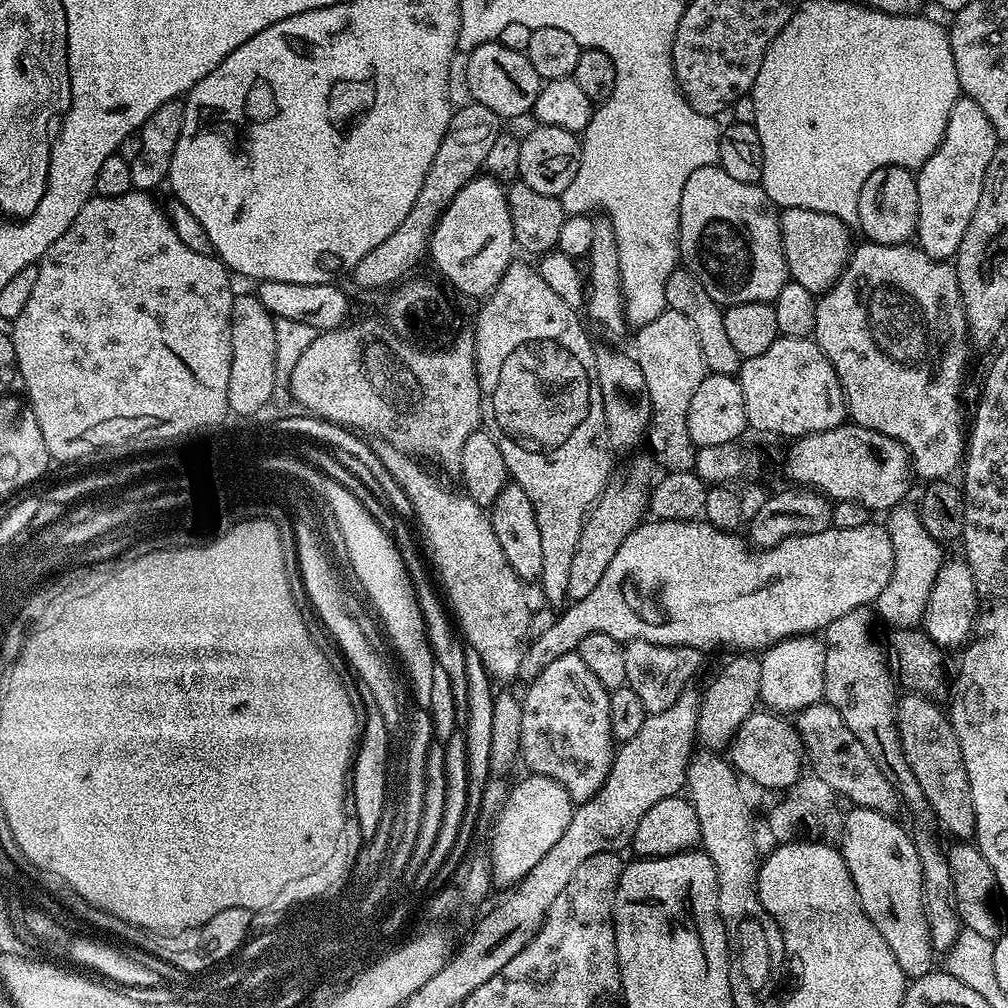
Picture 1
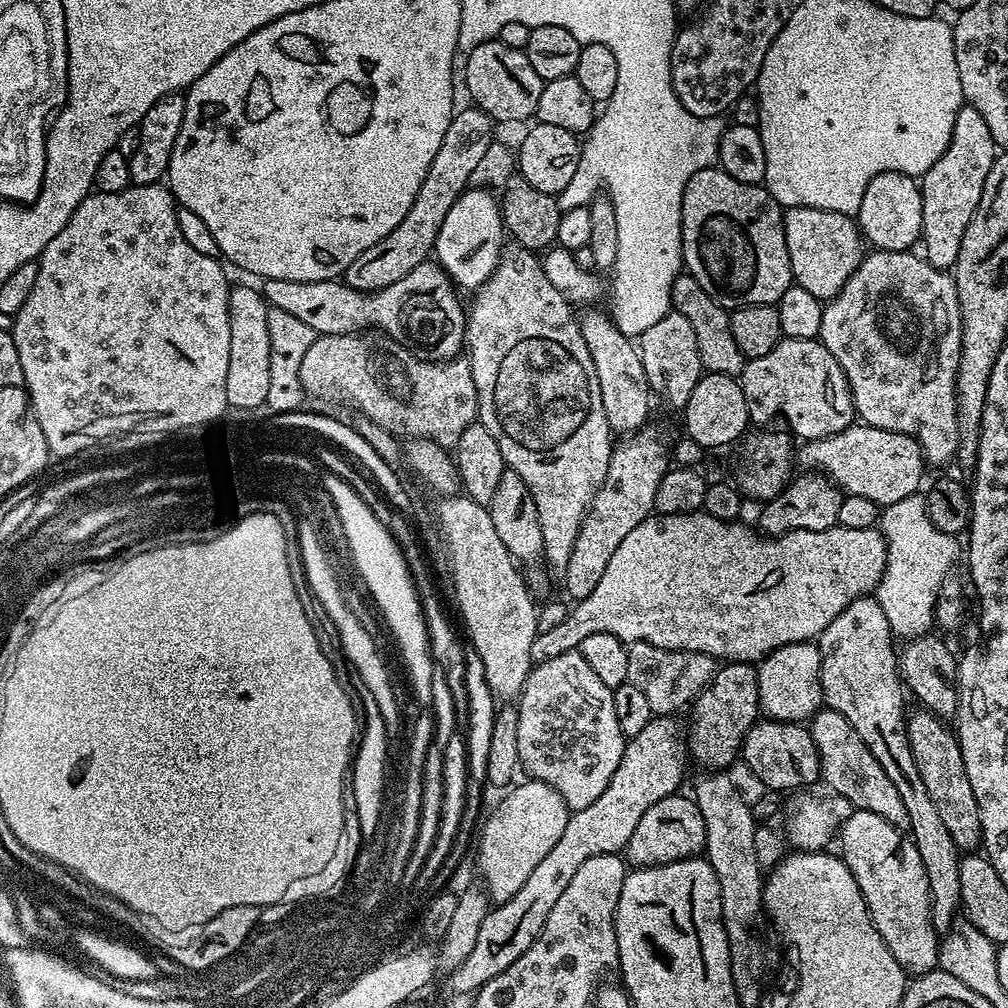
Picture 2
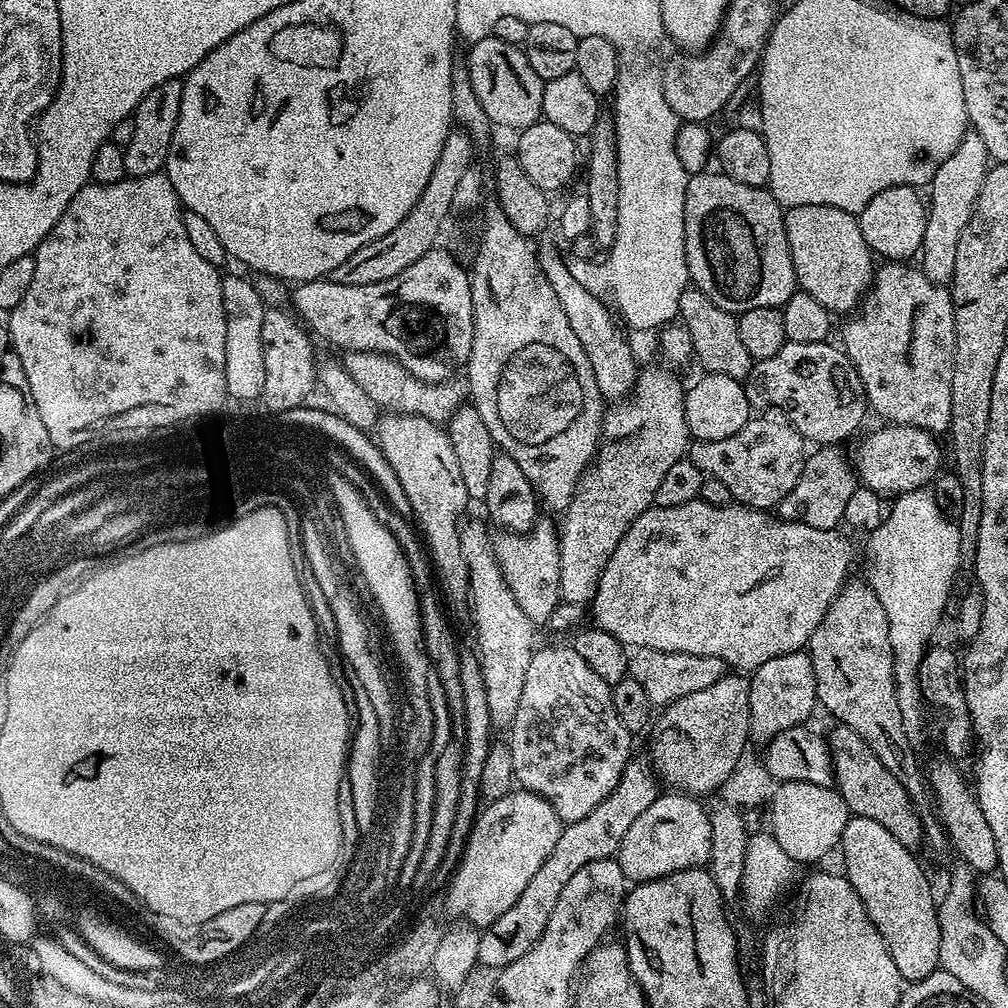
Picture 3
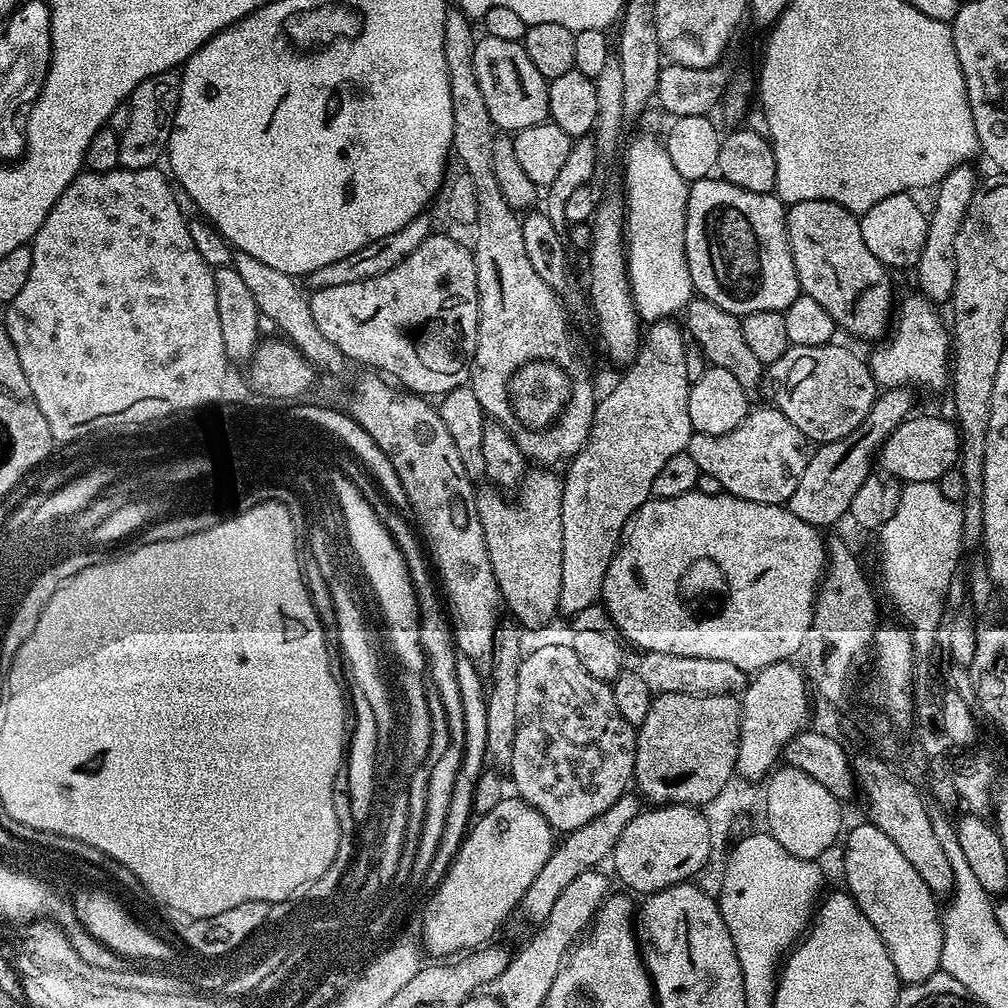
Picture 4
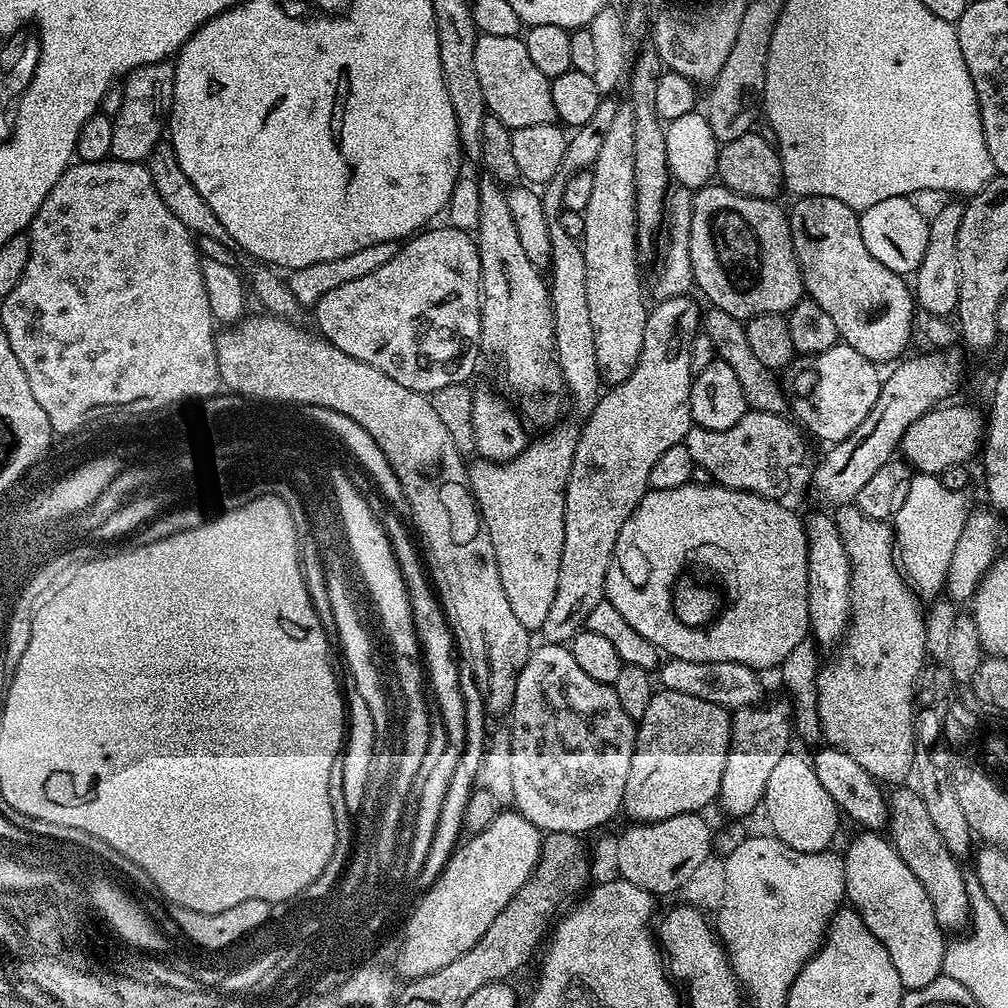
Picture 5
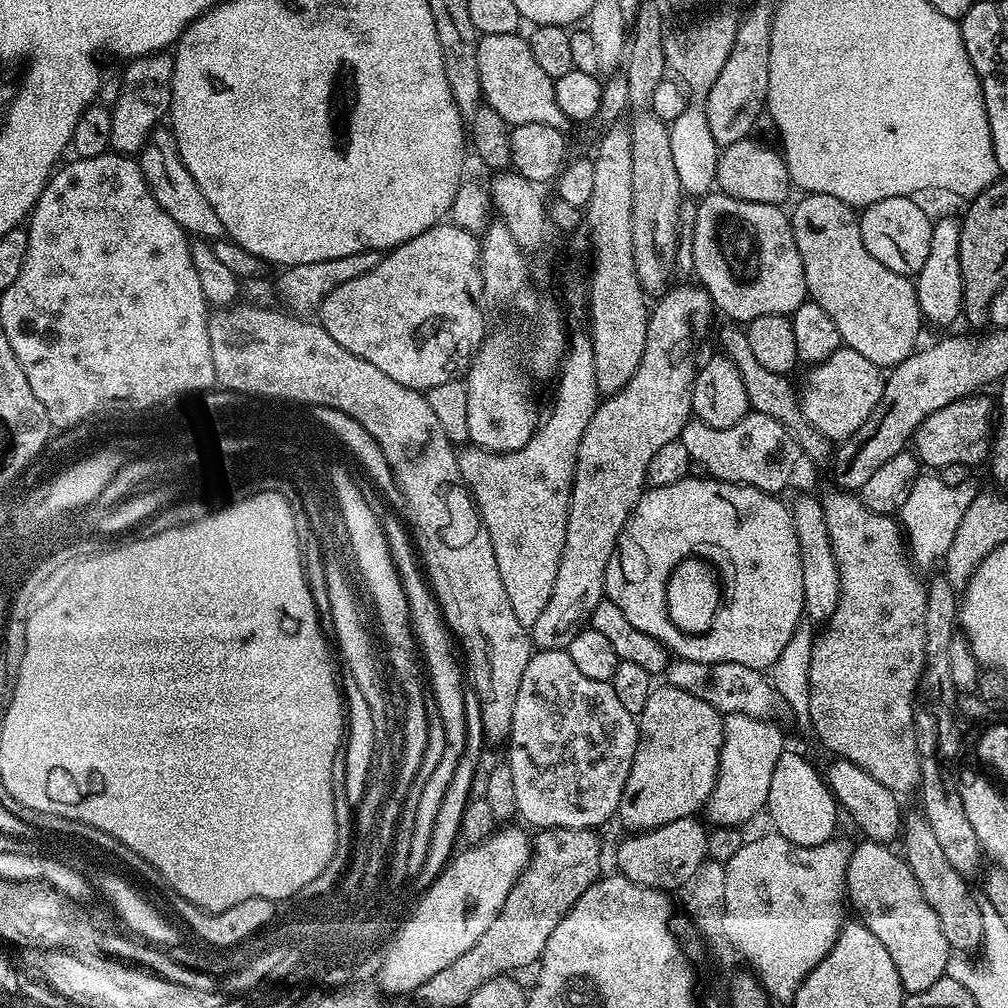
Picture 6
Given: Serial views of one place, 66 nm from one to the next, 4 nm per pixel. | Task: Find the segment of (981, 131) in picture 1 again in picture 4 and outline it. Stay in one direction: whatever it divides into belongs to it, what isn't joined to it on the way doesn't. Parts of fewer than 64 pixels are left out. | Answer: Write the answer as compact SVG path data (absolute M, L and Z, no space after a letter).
M961 166L950 170L946 178L942 178L936 192L936 205L928 216L926 230L926 246L922 246L922 254L914 265L916 280L920 283L919 291L927 300L933 302L951 301L954 282L956 281L956 259L954 258L954 242L958 238L958 230L962 226L962 218L966 218L966 210L970 206L970 198L976 193L978 175L972 166Z

